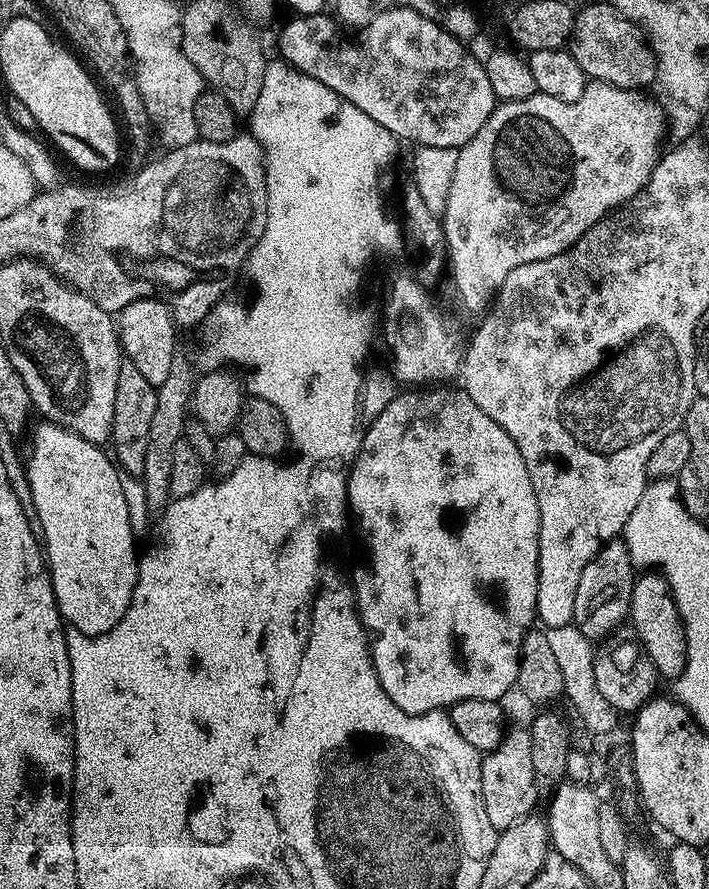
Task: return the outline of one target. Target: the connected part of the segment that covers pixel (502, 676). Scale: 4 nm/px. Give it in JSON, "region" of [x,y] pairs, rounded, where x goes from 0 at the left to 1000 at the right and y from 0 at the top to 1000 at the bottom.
{"region":[[[609,434],[602,439],[570,439],[553,447],[553,451],[544,457],[544,461],[539,461],[539,466],[533,466],[533,470],[528,470],[528,475],[516,484],[516,488],[511,493],[511,502],[502,512],[502,519],[496,522],[496,526],[491,531],[491,571],[502,579],[502,589],[508,593],[508,612],[513,615],[513,627],[508,630],[508,636],[498,643],[494,643],[494,656],[496,659],[496,668],[502,677],[502,688],[508,692],[509,700],[513,701],[515,708],[522,712],[522,728],[525,730],[525,748],[533,758],[533,767],[539,772],[539,776],[544,776],[544,781],[550,785],[550,790],[556,790],[556,794],[561,794],[561,799],[567,799],[580,805],[594,805],[602,801],[616,799],[630,799],[638,793],[652,790],[657,785],[680,785],[681,787],[709,789],[709,783],[717,777],[724,777],[728,764],[731,763],[731,754],[733,753],[733,728],[736,727],[736,718],[752,705],[756,697],[756,678],[759,677],[759,605],[762,604],[762,570],[759,569],[759,560],[753,560],[753,546],[748,543],[748,533],[742,529],[742,520],[736,520],[736,511],[731,511],[731,502],[725,497],[725,493],[719,493],[719,488],[714,488],[714,484],[708,484],[708,479],[702,479],[702,475],[697,475],[697,470],[680,466],[680,461],[674,461],[674,457],[669,457],[669,452],[647,435],[632,436],[638,434]]]}

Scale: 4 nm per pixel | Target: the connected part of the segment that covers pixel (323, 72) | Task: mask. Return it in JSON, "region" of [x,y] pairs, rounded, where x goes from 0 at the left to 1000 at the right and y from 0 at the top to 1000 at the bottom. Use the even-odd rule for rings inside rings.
{"region":[[[551,9],[528,25],[501,37],[502,45],[484,40],[481,28],[467,17],[410,19],[395,36],[394,66],[426,83],[454,92],[484,110],[492,112],[511,128],[522,128],[533,142],[550,146],[560,159],[577,157],[581,164],[629,164],[650,168],[698,124],[702,111],[691,97],[683,78],[684,69],[660,55],[661,51],[643,40],[636,40],[621,26],[590,9]]]}

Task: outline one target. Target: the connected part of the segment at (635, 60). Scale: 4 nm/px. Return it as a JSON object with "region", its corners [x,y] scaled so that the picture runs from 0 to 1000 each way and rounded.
{"region":[[[856,2],[829,4],[812,13],[812,24],[807,30],[805,71],[822,79],[831,91],[859,94],[867,99],[896,99],[914,101],[927,93],[925,64],[903,58],[915,57],[914,43],[894,25],[884,22],[872,11],[862,9]]]}

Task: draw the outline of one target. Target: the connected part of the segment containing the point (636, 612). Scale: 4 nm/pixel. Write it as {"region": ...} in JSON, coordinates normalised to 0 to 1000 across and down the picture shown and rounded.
{"region":[[[925,641],[898,647],[891,655],[891,676],[886,683],[889,704],[917,745],[925,751],[927,762],[952,766],[970,749],[970,712],[959,694],[959,683],[948,672],[948,659]]]}

